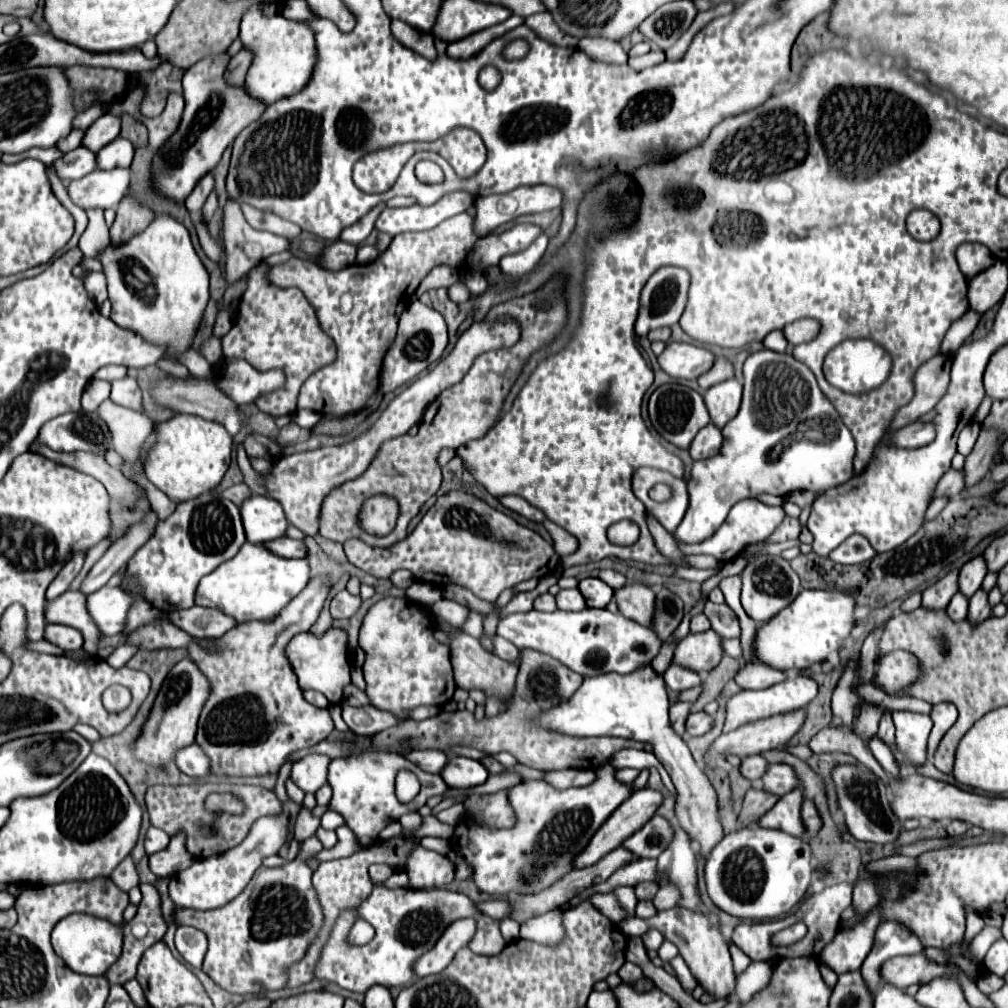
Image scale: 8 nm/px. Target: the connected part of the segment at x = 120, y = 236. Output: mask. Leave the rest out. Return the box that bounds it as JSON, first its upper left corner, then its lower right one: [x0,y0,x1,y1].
[111,195,153,245]

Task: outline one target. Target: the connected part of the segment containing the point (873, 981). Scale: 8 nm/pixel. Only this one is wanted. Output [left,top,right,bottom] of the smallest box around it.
[861,919,925,995]

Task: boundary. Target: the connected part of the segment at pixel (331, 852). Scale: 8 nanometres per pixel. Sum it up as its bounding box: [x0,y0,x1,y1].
[315,825,361,861]

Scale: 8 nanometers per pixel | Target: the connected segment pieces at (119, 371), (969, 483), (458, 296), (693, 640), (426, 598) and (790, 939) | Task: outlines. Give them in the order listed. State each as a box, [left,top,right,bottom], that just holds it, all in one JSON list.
[[93,365,127,381],[963,431,997,489],[449,283,471,303],[673,631,723,673],[405,581,443,603],[772,922,807,946]]

